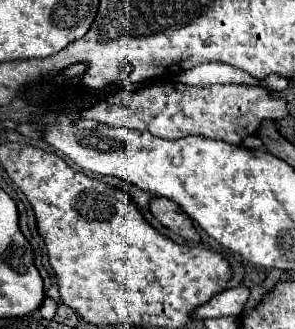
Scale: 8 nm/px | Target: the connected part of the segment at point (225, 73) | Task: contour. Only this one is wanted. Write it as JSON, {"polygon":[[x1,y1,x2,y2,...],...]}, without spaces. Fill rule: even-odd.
{"polygon":[[203,63,195,69,183,71,179,75,179,83,185,85,225,85,225,83,235,83,235,85,253,85,257,87,261,81,251,77,243,69,235,69,227,63]]}

